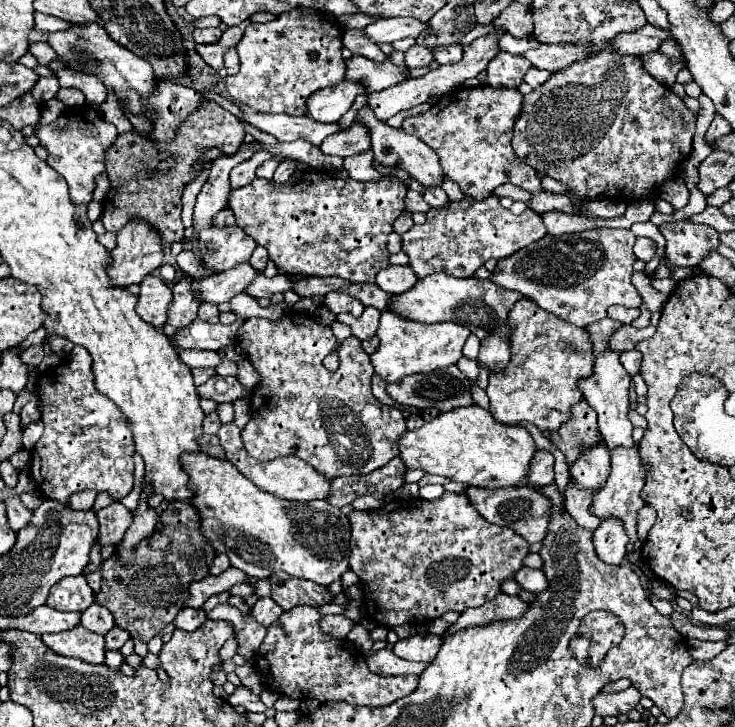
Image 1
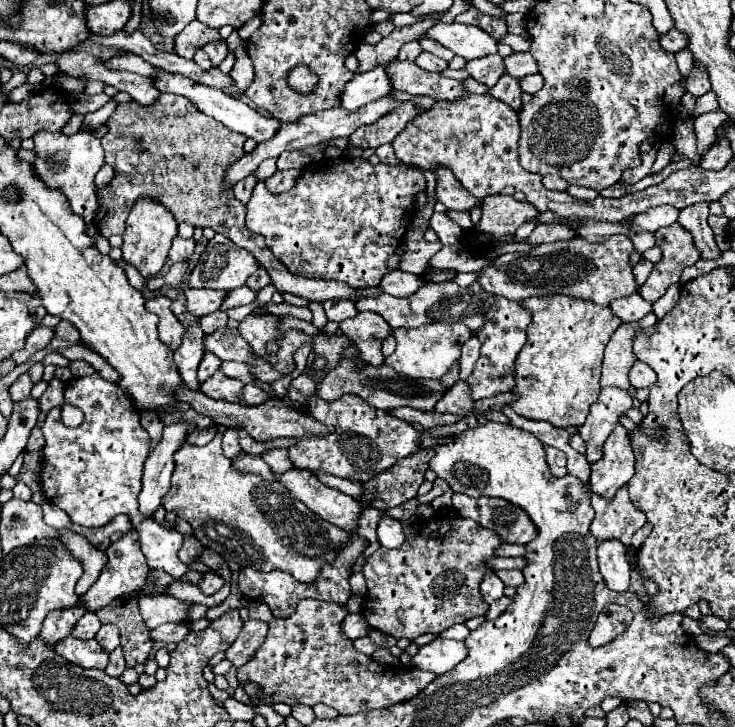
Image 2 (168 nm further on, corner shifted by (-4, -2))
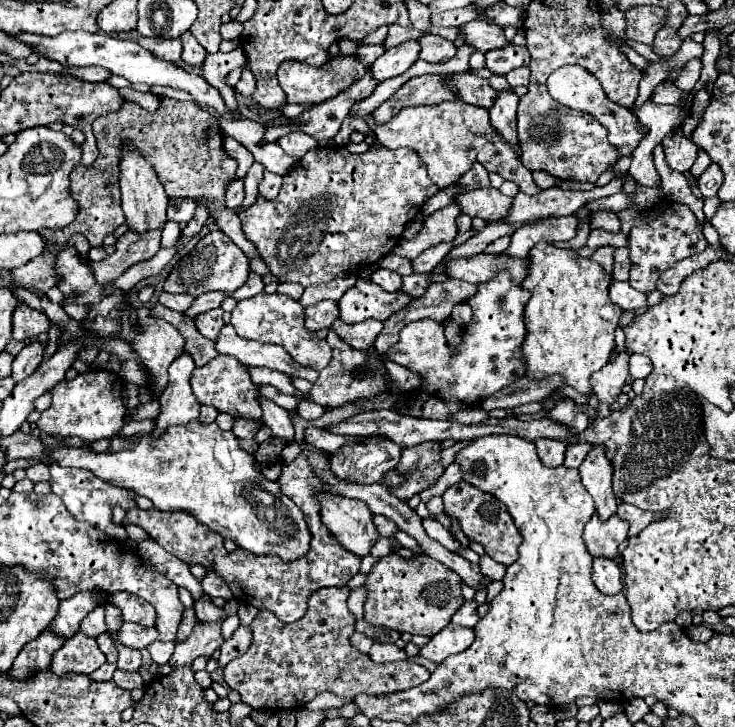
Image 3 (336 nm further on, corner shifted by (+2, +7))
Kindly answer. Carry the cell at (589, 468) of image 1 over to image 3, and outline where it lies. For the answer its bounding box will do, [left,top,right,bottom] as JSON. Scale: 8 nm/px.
[590,351,630,417]

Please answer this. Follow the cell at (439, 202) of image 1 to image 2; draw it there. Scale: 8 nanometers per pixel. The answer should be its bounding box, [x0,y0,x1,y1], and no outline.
[446,210,472,230]

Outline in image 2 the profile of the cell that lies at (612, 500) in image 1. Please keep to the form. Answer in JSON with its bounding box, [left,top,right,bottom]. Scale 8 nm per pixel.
[590,484,646,546]

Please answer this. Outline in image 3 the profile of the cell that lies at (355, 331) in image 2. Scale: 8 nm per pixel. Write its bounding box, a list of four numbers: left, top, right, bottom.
[330,319,382,351]

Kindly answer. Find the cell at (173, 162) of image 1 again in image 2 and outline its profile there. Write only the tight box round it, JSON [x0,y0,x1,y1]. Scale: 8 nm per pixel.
[96,94,382,302]

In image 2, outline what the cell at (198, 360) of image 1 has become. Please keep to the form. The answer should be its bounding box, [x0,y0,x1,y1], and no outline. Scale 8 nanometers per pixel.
[218,362,254,384]

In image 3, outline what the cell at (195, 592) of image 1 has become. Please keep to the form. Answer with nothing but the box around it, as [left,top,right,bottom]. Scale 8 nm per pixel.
[110,593,156,627]

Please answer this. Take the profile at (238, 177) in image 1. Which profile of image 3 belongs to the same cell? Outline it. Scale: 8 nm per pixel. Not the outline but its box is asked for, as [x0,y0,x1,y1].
[224,181,244,209]

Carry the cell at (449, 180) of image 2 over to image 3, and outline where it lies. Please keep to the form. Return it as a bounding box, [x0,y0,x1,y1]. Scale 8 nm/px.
[456,187,512,221]

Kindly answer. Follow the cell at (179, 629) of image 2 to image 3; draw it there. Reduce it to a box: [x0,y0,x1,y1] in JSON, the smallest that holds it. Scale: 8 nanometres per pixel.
[116,623,156,649]

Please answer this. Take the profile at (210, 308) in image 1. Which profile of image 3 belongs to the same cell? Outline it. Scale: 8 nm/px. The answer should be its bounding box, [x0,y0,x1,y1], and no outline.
[194,307,224,341]

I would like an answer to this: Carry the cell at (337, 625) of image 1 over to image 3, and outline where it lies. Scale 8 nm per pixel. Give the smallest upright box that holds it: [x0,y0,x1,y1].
[348,587,368,619]

